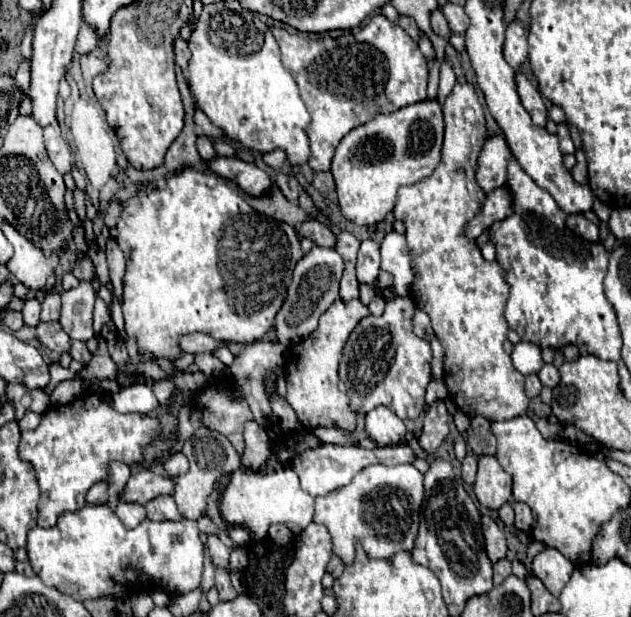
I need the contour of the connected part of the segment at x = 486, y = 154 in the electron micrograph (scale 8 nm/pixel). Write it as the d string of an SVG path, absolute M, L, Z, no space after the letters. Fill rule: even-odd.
M500 134L486 138L482 154L478 158L478 184L488 194L490 190L506 184L508 178L508 158L510 148Z

